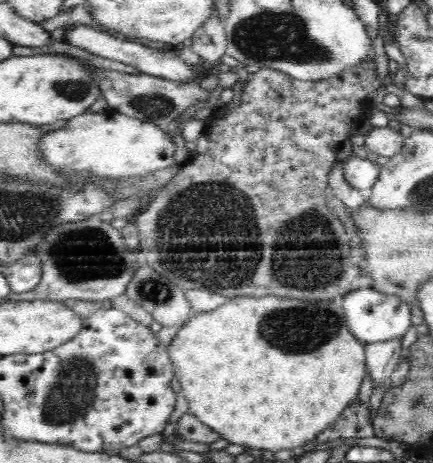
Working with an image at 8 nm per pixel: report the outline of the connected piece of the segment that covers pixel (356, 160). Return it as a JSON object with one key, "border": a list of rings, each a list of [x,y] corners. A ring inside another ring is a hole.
{"border":[[[356,155],[343,166],[344,180],[359,190],[364,198],[368,198],[371,188],[375,186],[379,179],[380,165],[372,163],[368,159],[362,159]]]}

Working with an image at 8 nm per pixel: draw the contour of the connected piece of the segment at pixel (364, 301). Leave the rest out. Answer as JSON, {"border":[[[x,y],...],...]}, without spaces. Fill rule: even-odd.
{"border":[[[373,288],[350,290],[340,300],[347,320],[347,327],[356,339],[365,346],[393,338],[403,338],[412,326],[410,312],[412,305],[400,300],[396,295],[389,295]]]}

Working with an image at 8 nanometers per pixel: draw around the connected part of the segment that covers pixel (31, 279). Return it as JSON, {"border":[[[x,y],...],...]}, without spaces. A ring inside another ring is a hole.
{"border":[[[33,254],[14,260],[8,267],[3,266],[1,270],[8,280],[11,292],[34,290],[41,282],[41,264]]]}

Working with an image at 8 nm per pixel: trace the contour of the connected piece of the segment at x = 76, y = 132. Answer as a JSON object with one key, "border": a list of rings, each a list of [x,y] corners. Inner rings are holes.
{"border":[[[115,109],[101,114],[86,111],[67,120],[63,128],[52,131],[52,136],[44,140],[44,156],[56,168],[80,168],[80,172],[92,172],[92,176],[145,176],[176,164],[176,145],[165,131],[151,121],[138,120]]]}

